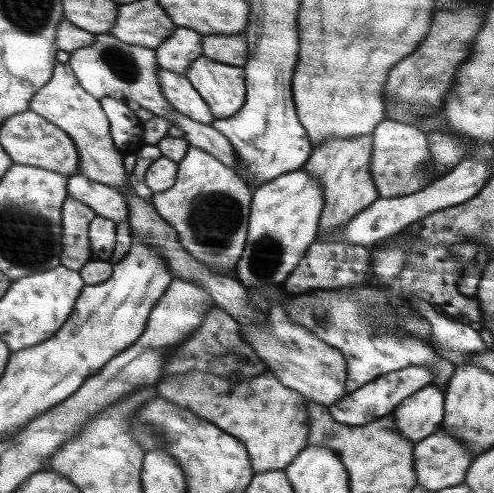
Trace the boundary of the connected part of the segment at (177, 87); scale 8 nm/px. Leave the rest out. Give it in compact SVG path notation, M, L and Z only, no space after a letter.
M157 66L157 78L161 80L161 92L164 93L165 100L177 112L185 114L191 120L200 121L200 124L210 125L214 121L209 105L193 88L186 75Z

